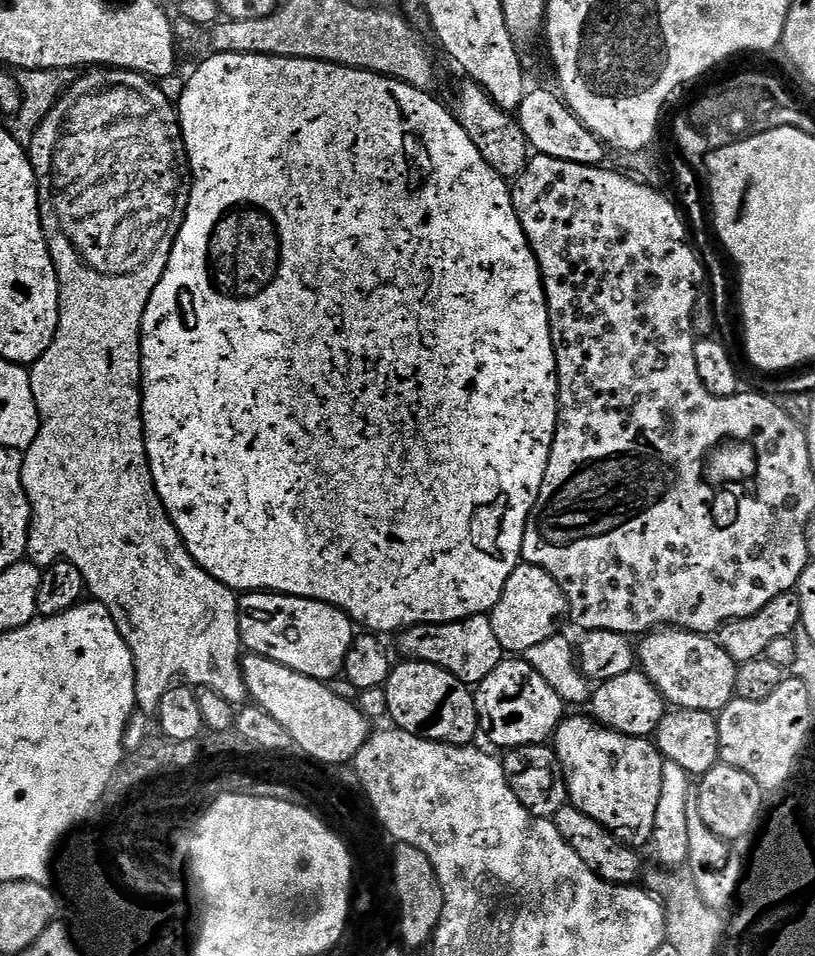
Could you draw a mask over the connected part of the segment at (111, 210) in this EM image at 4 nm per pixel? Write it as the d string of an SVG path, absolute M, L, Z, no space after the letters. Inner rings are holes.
M96 66L80 75L77 75L68 85L64 95L50 110L50 114L46 114L46 118L38 126L38 130L32 135L26 148L36 175L38 198L40 199L40 221L44 227L44 237L48 243L48 249L56 267L56 277L60 283L58 330L46 351L30 365L32 389L40 415L40 429L31 446L23 449L20 462L22 486L26 490L26 498L30 502L32 511L32 518L28 522L27 555L30 557L31 563L37 566L55 564L57 560L68 560L74 566L78 566L84 579L84 587L90 593L91 599L95 603L106 606L106 610L110 610L110 618L114 618L132 655L134 674L136 675L136 706L139 711L147 714L156 713L158 702L162 702L162 694L166 694L168 688L179 685L181 682L196 688L214 690L218 694L222 694L222 698L226 698L226 702L230 702L233 706L240 706L249 699L249 694L240 669L242 645L240 643L240 602L237 593L197 566L194 558L186 550L178 530L173 526L172 519L168 517L168 512L160 501L160 495L152 481L152 471L148 465L148 455L144 445L144 419L140 413L140 327L142 318L146 310L146 302L150 298L150 294L154 294L154 286L158 286L158 282L170 262L176 235L180 224L184 221L184 207L188 205L188 188L185 181L184 184L182 182L186 157L184 136L180 132L178 108L173 101L166 98L166 94L160 89L157 81L149 80L140 72L127 72L124 68ZM118 212L126 214L126 220L130 220L130 212L134 212L132 224L130 222L124 224L126 226L124 238L128 238L128 240L132 238L132 242L134 242L132 246L136 246L136 242L154 246L154 250L156 250L154 256L150 260L146 260L142 266L132 266L132 264L136 264L136 260L126 262L126 266L130 266L132 272L110 272L110 270L106 272L106 270L98 270L98 268L106 268L106 266L86 266L86 264L78 262L78 258L74 254L80 248L72 248L72 244L68 240L80 240L82 228L90 230L88 236L92 236L92 226L96 232L100 232L96 220L102 220L102 224L110 224L112 220L118 218Z

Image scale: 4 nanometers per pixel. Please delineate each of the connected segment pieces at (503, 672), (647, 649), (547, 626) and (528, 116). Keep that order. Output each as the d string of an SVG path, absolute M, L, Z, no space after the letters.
M505 658L501 660L499 666L481 684L475 685L474 695L476 698L476 713L480 719L479 731L493 744L493 746L491 745L493 749L507 750L551 741L556 727L566 716L564 700L553 690L550 682L546 682L546 678L542 678L542 674L538 674L538 670L534 670L534 666L530 666L527 659L524 658Z
M665 626L643 637L638 644L638 664L652 685L659 690L669 705L719 714L736 696L736 666L730 654L711 635L703 632L687 632L684 628Z
M522 562L506 580L499 602L488 617L498 644L506 654L526 654L532 646L557 635L567 616L568 599L558 582L541 567Z
M540 88L527 91L519 104L516 117L523 133L526 134L529 147L537 154L546 157L558 158L559 161L574 162L578 165L601 165L605 160L606 151L603 141L595 135L564 103L555 92Z

